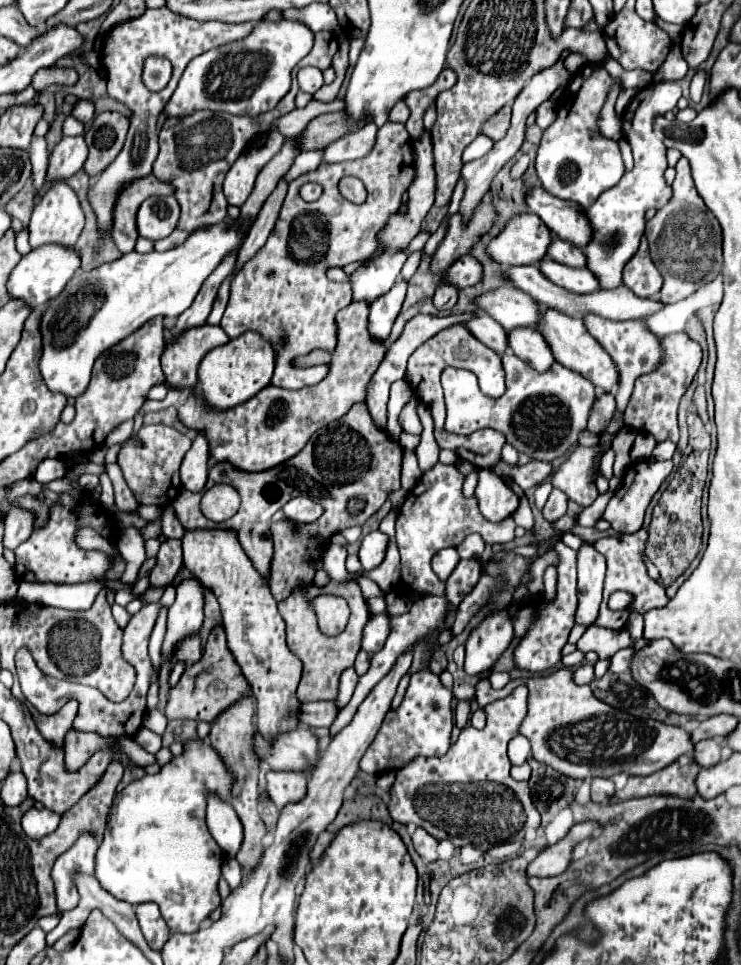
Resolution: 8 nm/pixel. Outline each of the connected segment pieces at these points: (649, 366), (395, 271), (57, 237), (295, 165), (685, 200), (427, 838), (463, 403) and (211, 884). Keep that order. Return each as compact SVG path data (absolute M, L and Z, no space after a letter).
M586 316L584 318L588 332L600 342L600 346L612 356L612 360L618 366L620 372L620 388L616 394L616 404L618 404L618 412L624 414L628 400L630 400L630 390L634 388L634 380L642 374L650 374L650 370L656 370L666 354L662 350L662 342L658 336L654 336L650 332L650 328L644 322L632 320L632 322L612 322L612 320L604 320L598 316Z
M418 234L406 248L396 250L396 252L384 252L380 256L374 256L368 264L360 266L352 276L350 276L350 284L354 288L354 300L366 300L372 302L378 296L386 294L390 290L390 286L396 282L406 258L416 252L422 250L426 240L430 234Z
M54 182L50 190L40 198L40 202L34 206L32 220L30 220L30 246L38 248L42 244L64 244L74 246L84 226L84 212L80 208L76 192L66 182Z
M318 148L318 150L308 150L308 152L300 152L300 154L294 158L294 162L292 162L290 170L286 172L286 176L282 176L282 178L286 178L286 184L290 184L294 178L316 170L316 168L320 166L320 162L322 162L322 148Z
M680 158L676 164L676 180L672 184L672 190L674 196L670 204L658 210L656 216L646 222L646 238L650 244L652 262L664 276L664 286L660 290L660 300L664 304L688 298L702 284L714 280L722 270L720 226L714 214L708 212L702 198L698 196L686 158Z
M416 828L416 832L412 834L412 844L414 850L422 856L422 860L426 862L434 862L438 860L438 840L432 838L424 828Z
M506 354L510 364L506 366L506 392L500 398L490 398L484 396L478 388L478 382L470 382L470 372L468 370L458 370L458 368L446 368L442 374L442 388L444 388L444 400L448 408L448 418L444 424L444 430L450 434L472 434L474 430L480 428L494 428L502 430L506 436L506 442L512 444L518 452L532 456L534 460L546 460L552 462L554 458L562 458L566 452L570 452L578 444L580 432L586 430L588 418L590 418L590 406L594 404L596 392L590 380L582 378L578 372L566 370L562 364L554 364L548 372L538 374L534 368L530 368L526 362L520 358L514 358L514 354Z
M202 738L184 742L184 752L180 756L172 756L172 760L164 764L158 774L146 774L140 780L132 780L122 792L116 794L114 806L108 814L104 840L100 842L96 854L96 878L100 884L112 896L130 904L156 902L172 934L198 930L222 902L218 894L218 880L222 876L220 868L224 854L208 834L206 794L218 794L218 798L226 798L230 802L230 786L234 786L232 774L226 774L222 758L218 758L214 748Z

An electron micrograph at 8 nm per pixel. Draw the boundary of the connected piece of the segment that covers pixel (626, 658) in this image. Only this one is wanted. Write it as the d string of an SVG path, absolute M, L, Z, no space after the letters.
M624 648L612 656L610 672L628 672L630 670L630 654L634 654L636 648Z

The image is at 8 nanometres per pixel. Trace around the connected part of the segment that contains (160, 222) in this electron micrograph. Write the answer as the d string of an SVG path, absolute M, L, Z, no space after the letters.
M150 196L138 210L138 234L148 240L166 238L178 222L180 206L174 196Z

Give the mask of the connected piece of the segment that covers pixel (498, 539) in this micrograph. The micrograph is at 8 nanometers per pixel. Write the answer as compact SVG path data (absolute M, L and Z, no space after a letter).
M438 462L422 476L418 486L410 490L410 496L402 504L396 518L396 542L402 556L402 586L406 592L434 594L446 590L446 584L434 574L431 567L432 557L438 550L456 548L470 534L480 534L487 544L505 544L514 538L516 524L513 518L508 517L498 524L482 518L476 498L462 496L462 482L464 476L458 472L456 466L446 466Z

